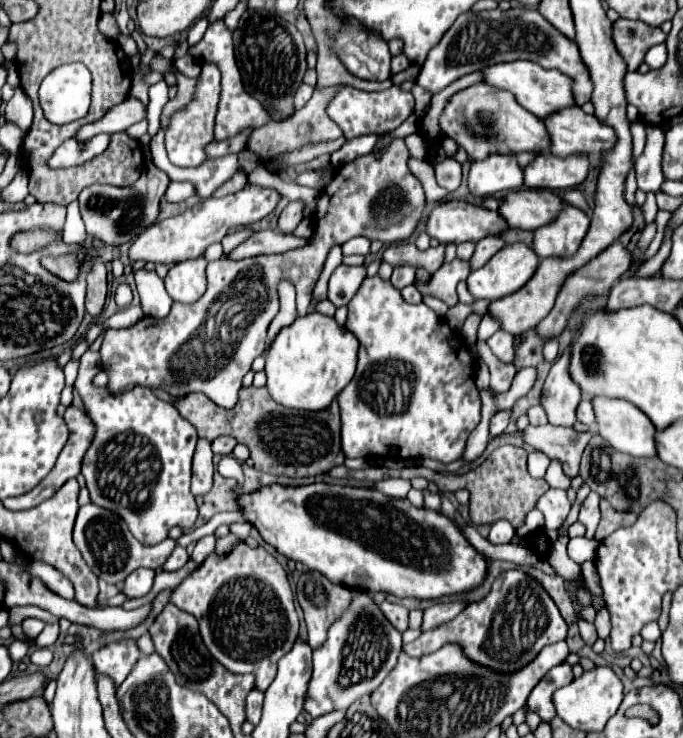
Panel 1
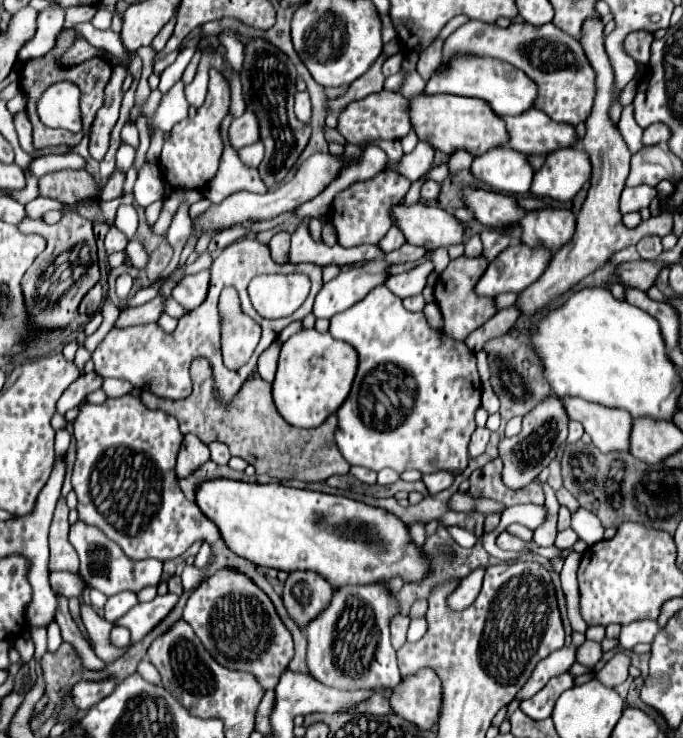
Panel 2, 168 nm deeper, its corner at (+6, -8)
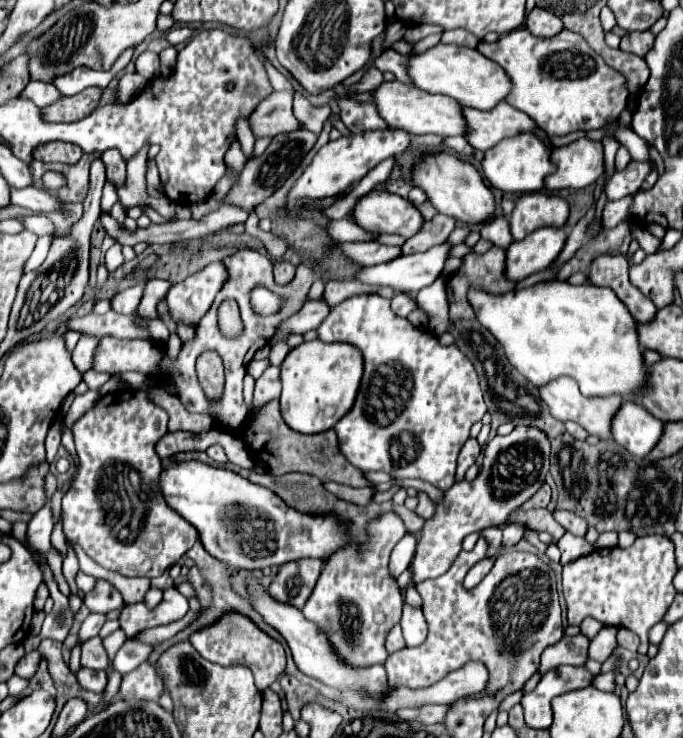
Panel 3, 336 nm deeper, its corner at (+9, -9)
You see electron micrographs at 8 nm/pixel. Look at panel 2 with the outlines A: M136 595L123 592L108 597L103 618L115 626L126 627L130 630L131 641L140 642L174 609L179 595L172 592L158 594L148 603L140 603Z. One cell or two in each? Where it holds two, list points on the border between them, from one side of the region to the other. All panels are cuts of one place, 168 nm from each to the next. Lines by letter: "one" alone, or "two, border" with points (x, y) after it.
A: two, border (138, 603), (134, 604), (114, 624)

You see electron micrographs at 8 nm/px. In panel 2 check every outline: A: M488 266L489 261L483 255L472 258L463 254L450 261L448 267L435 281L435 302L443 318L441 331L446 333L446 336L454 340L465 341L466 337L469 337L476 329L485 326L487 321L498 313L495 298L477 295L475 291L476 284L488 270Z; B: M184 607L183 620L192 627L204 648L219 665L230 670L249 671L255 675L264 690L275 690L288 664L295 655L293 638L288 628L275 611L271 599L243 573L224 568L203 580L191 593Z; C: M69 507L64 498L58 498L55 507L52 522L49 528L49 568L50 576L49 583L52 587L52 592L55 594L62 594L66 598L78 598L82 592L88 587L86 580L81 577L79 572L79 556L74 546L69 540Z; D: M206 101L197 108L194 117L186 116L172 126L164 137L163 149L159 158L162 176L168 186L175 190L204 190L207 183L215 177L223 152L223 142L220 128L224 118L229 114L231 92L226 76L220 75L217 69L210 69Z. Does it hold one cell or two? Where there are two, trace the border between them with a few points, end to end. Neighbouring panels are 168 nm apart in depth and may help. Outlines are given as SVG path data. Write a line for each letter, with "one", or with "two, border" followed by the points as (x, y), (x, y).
A: one
B: one
C: two, border (51, 572), (62, 569), (78, 572)
D: one

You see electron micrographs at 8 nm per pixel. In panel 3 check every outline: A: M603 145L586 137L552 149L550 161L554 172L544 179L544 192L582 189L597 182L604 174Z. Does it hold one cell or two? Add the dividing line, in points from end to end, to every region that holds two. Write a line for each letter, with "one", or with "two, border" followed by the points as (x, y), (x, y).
A: one

